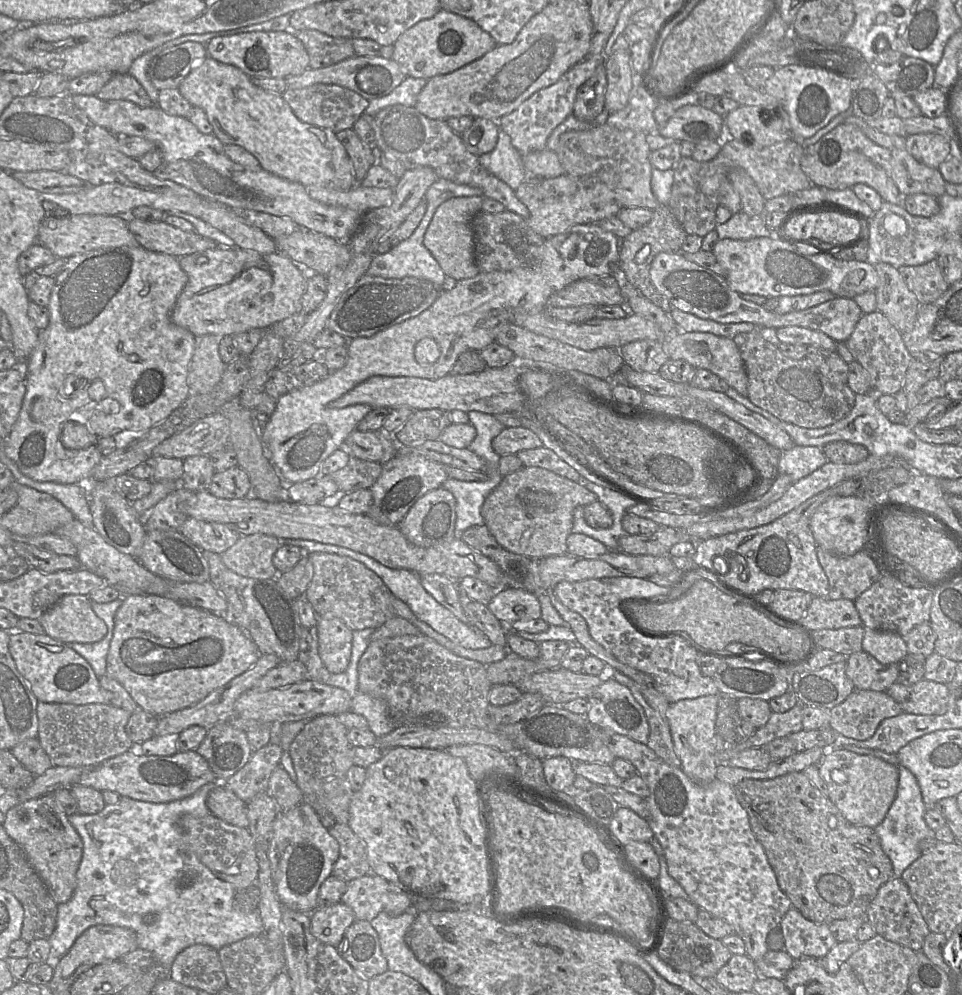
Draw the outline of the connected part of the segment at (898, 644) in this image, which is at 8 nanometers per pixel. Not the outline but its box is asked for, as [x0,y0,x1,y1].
[862,628,908,664]

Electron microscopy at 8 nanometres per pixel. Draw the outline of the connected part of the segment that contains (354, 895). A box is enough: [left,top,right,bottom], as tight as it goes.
[341,873,390,921]

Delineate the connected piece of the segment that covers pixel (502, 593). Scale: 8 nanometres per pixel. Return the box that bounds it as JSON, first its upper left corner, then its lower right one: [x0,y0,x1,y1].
[487,588,541,627]

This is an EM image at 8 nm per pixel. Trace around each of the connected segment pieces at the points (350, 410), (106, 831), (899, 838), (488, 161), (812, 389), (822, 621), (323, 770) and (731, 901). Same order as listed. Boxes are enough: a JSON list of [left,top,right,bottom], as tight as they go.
[[262,223,621,484],[44,781,264,978],[844,745,936,877],[479,130,527,191],[733,329,856,428],[800,597,862,633],[287,715,354,824],[599,729,792,962]]

